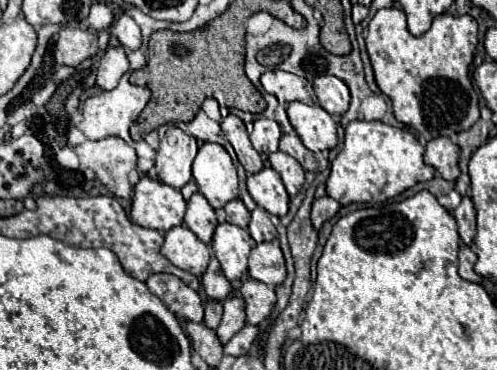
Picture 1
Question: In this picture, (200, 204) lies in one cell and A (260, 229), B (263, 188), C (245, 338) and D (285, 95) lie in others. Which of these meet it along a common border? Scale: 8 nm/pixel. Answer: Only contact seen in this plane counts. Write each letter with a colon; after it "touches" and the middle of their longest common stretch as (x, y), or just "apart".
A: apart
B: apart
C: apart
D: apart

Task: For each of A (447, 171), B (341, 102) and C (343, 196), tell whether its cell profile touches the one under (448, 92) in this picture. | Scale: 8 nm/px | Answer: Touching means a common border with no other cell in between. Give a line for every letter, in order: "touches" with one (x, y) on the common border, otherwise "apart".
A: touches (440, 135)
B: apart
C: touches (415, 134)

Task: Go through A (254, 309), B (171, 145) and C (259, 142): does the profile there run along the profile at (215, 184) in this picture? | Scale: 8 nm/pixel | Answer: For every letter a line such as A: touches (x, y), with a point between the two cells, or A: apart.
A: apart
B: touches (192, 163)
C: apart

